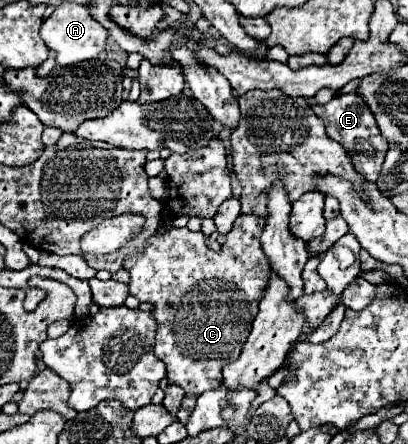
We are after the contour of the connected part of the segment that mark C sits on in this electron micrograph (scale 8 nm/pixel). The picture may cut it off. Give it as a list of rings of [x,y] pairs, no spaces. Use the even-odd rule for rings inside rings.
[[[238,215],[234,229],[226,235],[226,243],[222,245],[220,251],[208,249],[202,233],[192,233],[188,227],[182,227],[182,229],[170,227],[164,233],[154,233],[146,241],[144,249],[124,259],[124,269],[128,269],[132,277],[128,283],[130,295],[134,295],[140,301],[154,303],[152,315],[158,321],[154,353],[160,361],[166,363],[168,381],[174,385],[180,385],[186,391],[186,399],[182,401],[178,411],[178,421],[182,425],[188,423],[188,417],[196,405],[196,399],[204,391],[216,389],[222,385],[222,367],[240,355],[240,349],[252,329],[252,321],[256,319],[256,313],[258,313],[258,303],[270,281],[268,277],[270,265],[260,245],[264,223],[266,219],[258,215]]]

